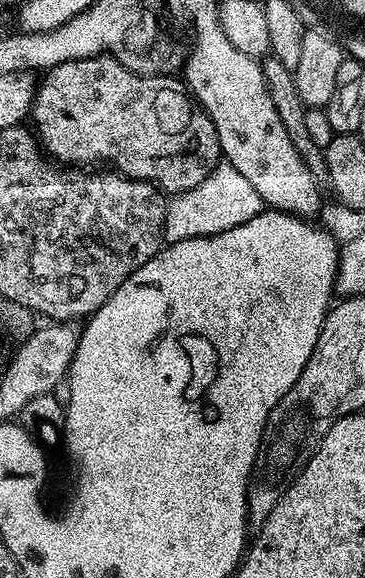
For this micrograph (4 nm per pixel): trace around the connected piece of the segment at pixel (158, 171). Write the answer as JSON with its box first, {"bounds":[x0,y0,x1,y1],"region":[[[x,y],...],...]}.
{"bounds":[30,55,221,195],"region":[[[101,55],[55,65],[43,77],[32,101],[30,121],[36,124],[35,132],[43,148],[47,152],[49,149],[57,162],[72,167],[96,167],[99,161],[105,161],[105,166],[117,173],[136,181],[151,181],[165,194],[175,195],[198,187],[221,160],[214,123],[175,76],[135,73],[118,63],[118,59]]]}

